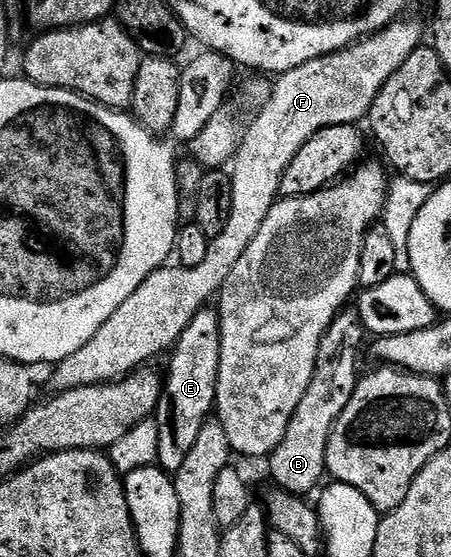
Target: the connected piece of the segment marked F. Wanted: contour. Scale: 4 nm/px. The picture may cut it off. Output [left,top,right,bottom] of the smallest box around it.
[52,18,422,393]

